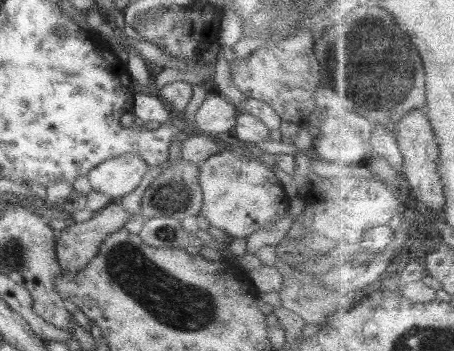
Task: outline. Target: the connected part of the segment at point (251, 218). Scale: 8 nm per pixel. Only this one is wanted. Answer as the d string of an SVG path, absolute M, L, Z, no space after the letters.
M231 150L215 152L199 164L199 184L203 190L203 208L199 213L205 217L211 227L217 227L235 238L248 238L254 231L266 229L269 222L283 217L289 205L289 197L283 190L283 186L275 173L268 168L267 164L257 162L248 155L240 155Z

